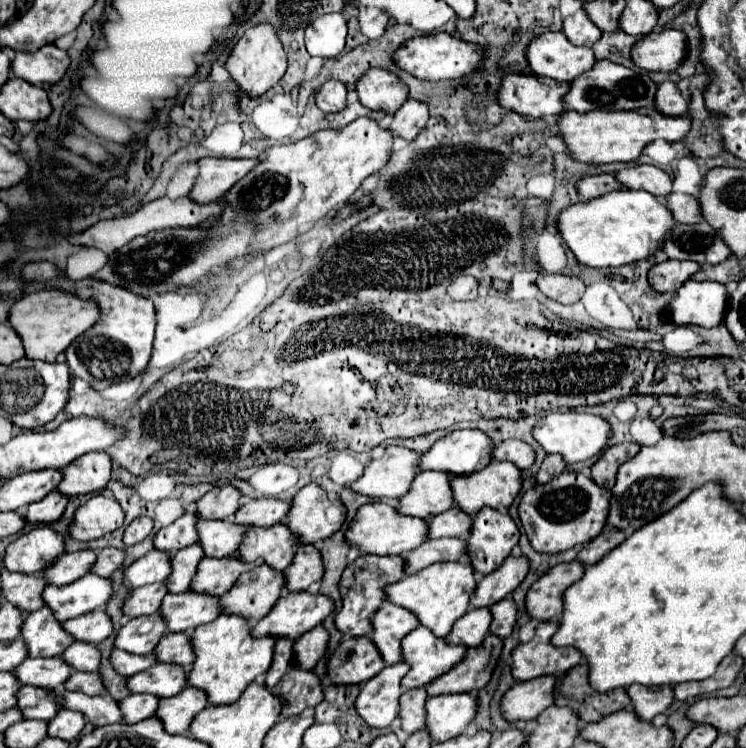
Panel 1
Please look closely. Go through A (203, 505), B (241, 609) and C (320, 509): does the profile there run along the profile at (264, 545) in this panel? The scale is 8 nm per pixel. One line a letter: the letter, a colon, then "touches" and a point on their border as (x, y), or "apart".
A: apart
B: touches (270, 567)
C: touches (291, 532)

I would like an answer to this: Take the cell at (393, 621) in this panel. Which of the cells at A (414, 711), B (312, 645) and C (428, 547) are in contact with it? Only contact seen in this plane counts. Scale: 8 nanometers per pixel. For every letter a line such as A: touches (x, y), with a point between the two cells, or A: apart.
A: apart
B: apart
C: apart

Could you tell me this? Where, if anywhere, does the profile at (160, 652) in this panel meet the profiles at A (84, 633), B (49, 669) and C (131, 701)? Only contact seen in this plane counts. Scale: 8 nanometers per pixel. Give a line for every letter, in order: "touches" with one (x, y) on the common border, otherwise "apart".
A: apart
B: apart
C: apart

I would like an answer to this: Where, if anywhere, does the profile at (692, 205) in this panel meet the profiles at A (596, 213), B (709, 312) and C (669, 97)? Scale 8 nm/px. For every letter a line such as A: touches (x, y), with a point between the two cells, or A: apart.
A: touches (671, 211)
B: apart
C: apart

